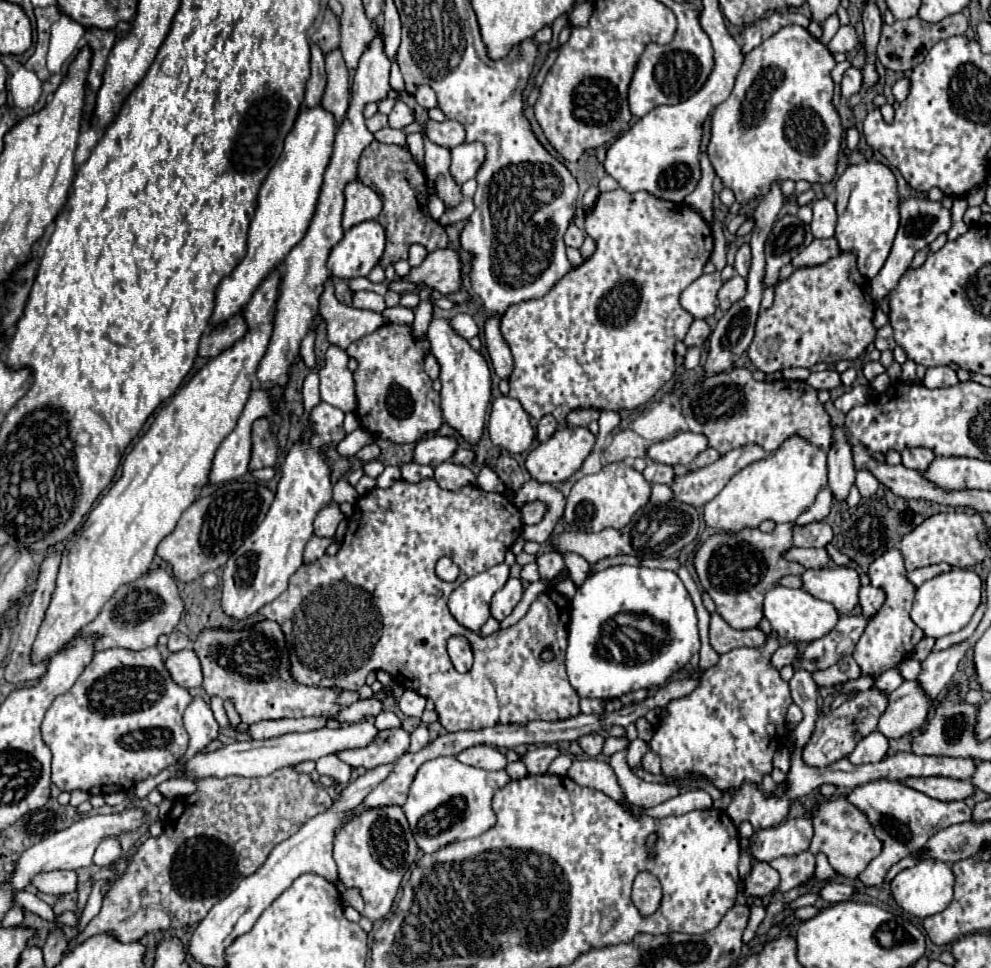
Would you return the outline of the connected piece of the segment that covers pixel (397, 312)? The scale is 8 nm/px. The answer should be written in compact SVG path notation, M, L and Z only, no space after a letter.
M388 307L388 309L384 309L382 315L396 325L410 325L414 321L412 309L406 309L406 307Z

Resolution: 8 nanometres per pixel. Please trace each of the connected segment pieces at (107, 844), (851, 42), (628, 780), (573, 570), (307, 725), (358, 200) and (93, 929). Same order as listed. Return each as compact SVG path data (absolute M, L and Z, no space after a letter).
M110 837L98 845L98 849L94 853L94 863L98 867L106 867L106 865L112 865L116 859L120 859L120 855L122 855L120 841L116 837Z
M852 25L848 27L840 27L838 33L832 37L832 41L828 43L828 49L832 53L848 53L856 47L856 31Z
M627 748L614 753L610 757L610 767L614 769L618 783L624 791L624 797L630 805L650 809L650 807L656 807L656 805L660 805L660 803L664 803L664 801L668 801L680 793L680 789L674 785L646 783L640 777L636 777L626 763L626 755L628 755Z
M566 553L564 559L566 559L566 567L568 567L570 575L572 575L574 585L580 587L582 581L586 579L586 575L588 575L588 569L590 569L588 561L582 559L582 557L578 557L578 555L574 555L574 553Z
M302 717L302 719L276 719L276 721L258 721L248 727L252 739L276 739L296 731L312 731L326 725L324 717Z
M352 181L344 189L346 195L346 205L344 205L344 217L342 217L342 227L348 231L350 227L376 219L382 211L382 201L378 193L370 187L366 187L360 181Z
M282 767L266 777L206 777L196 779L196 791L174 801L166 821L164 831L158 837L148 837L136 851L128 857L124 873L110 883L104 895L100 913L88 923L88 927L68 943L68 951L78 943L102 931L112 931L120 941L134 941L152 931L170 931L200 923L212 905L222 901L238 887L238 883L256 873L270 851L294 835L306 821L328 811L332 807L332 797L324 787L318 787L310 775L298 773L294 767Z

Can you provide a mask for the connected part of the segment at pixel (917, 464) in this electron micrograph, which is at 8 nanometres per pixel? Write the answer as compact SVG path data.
M910 447L904 449L900 455L902 455L902 465L916 471L924 471L926 465L930 465L930 461L934 459L934 453L926 447Z

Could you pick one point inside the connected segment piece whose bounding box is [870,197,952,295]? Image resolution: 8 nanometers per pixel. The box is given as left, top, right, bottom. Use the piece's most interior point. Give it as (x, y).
(922, 221)

